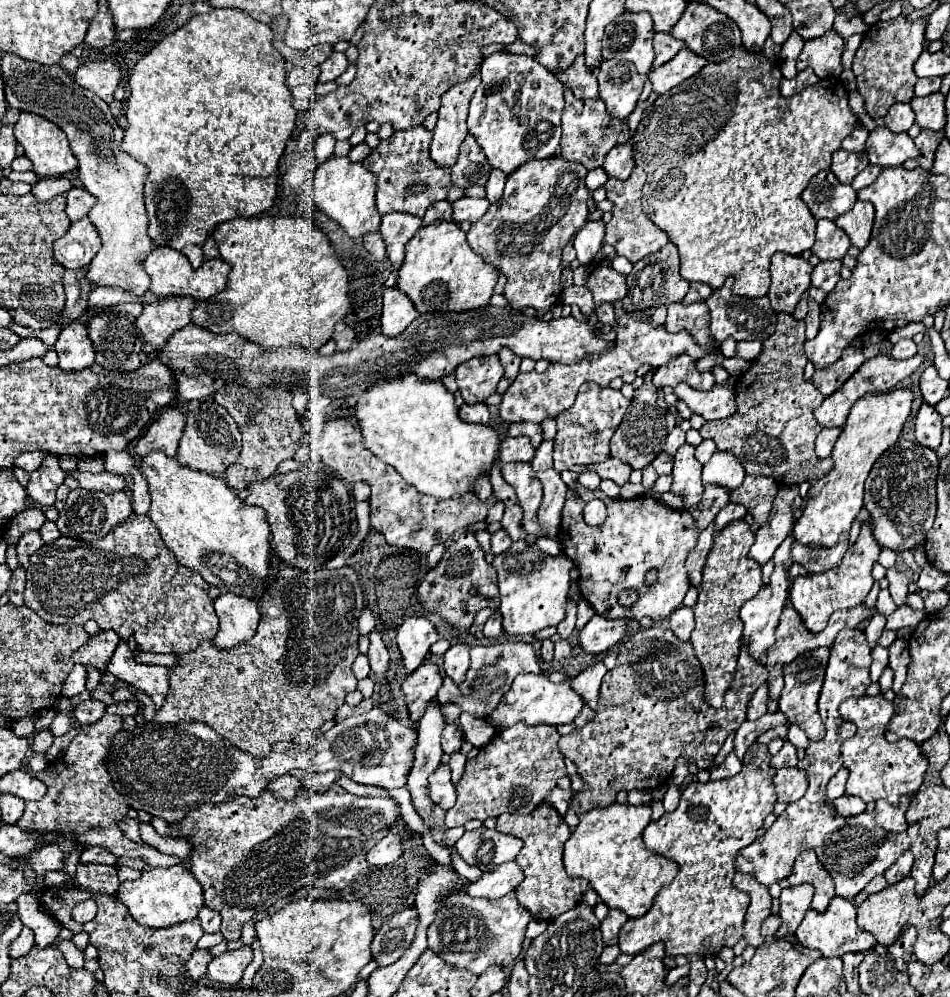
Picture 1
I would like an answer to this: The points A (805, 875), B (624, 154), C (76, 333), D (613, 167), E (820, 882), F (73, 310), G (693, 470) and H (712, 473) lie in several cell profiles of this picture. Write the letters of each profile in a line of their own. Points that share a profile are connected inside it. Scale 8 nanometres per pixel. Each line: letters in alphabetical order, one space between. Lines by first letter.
A E
B D
C
F
G
H

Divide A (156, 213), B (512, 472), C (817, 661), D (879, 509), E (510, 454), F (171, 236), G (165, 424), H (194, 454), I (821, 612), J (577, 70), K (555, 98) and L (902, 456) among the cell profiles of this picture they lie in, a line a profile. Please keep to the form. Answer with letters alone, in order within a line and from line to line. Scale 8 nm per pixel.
A F
B
C
D L
E
G
H
I
J
K

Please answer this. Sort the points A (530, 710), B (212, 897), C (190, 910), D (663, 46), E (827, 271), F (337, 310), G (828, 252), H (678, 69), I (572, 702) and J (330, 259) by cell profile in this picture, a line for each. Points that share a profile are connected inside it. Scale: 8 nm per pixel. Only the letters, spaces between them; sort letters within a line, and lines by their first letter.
A I
B
C
D
E
F J
G
H

